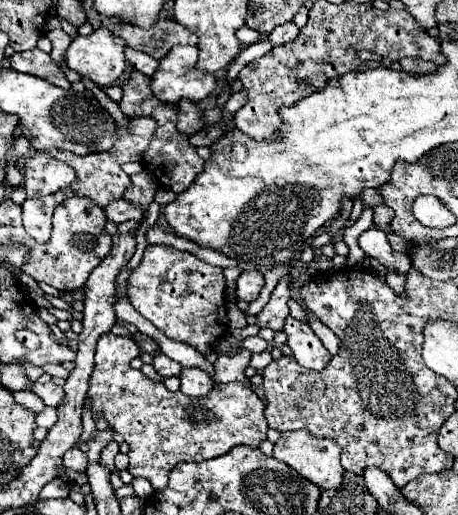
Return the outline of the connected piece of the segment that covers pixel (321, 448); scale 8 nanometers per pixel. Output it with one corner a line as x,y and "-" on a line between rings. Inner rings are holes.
288,431
282,433
278,443
274,445
274,453
272,453
278,461
284,461
286,465
290,465
294,471
298,471
302,477
306,477
308,481
312,481
318,487
324,489
336,489
342,483
342,475
344,469
340,465
340,445
334,439
318,439
314,435
310,435
308,431

